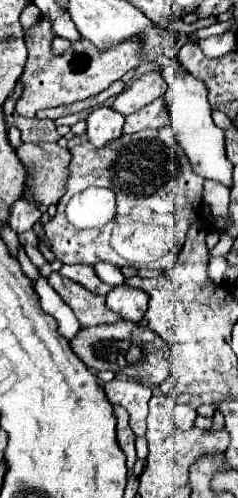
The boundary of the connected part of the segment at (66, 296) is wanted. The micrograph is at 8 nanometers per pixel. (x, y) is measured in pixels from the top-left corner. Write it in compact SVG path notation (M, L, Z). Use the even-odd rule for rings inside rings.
M51 273L47 277L47 281L63 297L63 301L73 309L73 313L79 319L81 327L121 321L121 317L117 313L107 309L101 295L95 295L95 293L87 291L79 283L71 281L71 279L65 279L59 273Z

